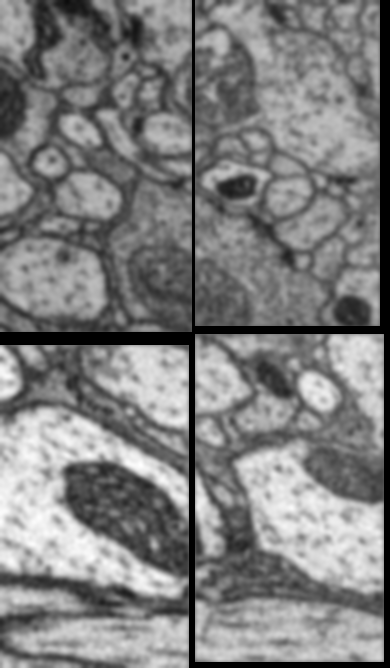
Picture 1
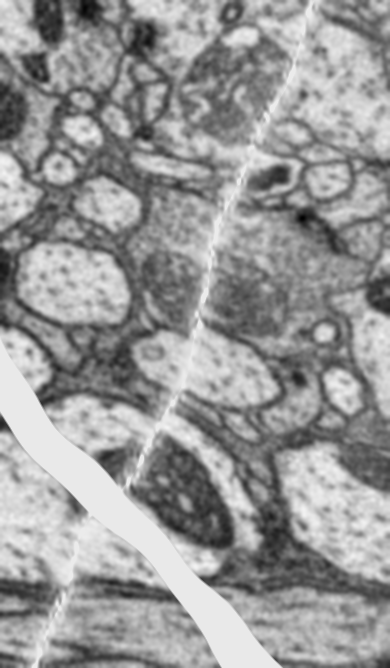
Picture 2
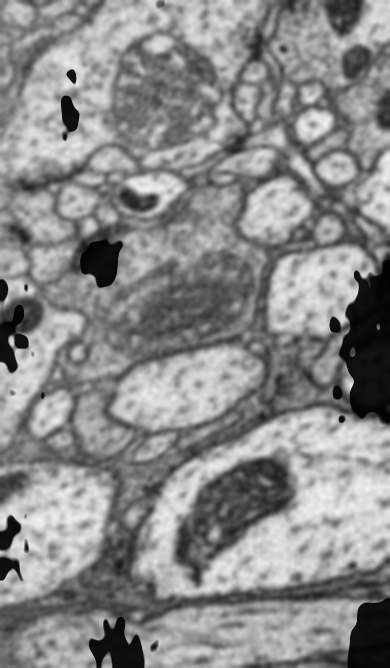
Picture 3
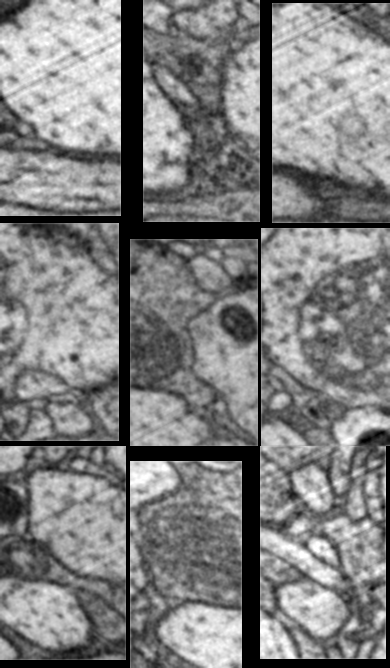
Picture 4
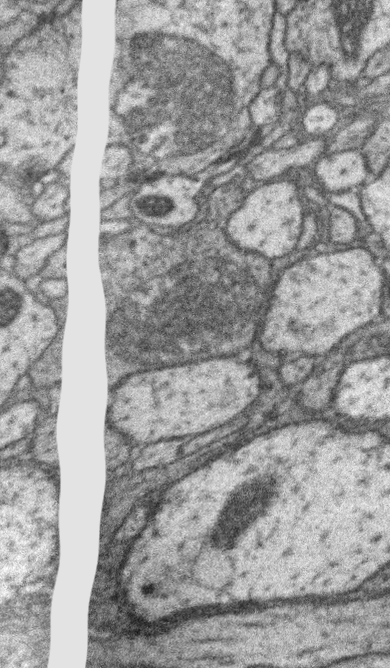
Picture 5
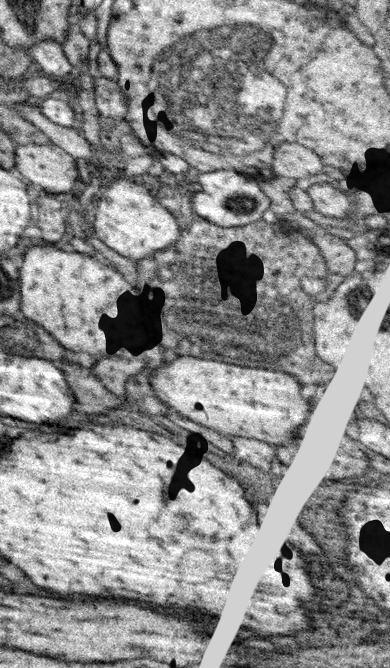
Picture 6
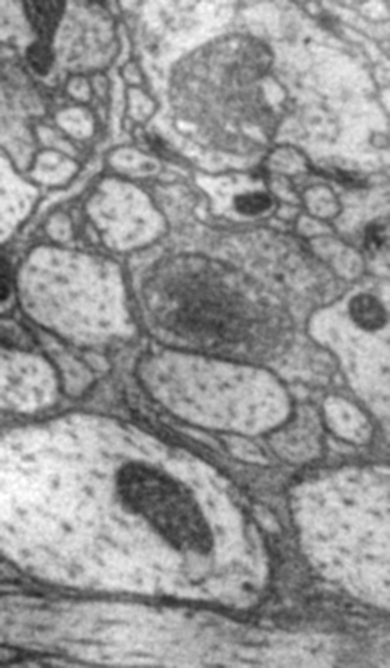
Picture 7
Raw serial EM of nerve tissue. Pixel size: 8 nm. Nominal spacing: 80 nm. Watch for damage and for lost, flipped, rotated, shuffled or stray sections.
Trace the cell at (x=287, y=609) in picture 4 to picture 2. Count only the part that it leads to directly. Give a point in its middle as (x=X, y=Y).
(x=58, y=170)

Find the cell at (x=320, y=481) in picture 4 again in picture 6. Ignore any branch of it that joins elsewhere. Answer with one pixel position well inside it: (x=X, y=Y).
(x=52, y=59)

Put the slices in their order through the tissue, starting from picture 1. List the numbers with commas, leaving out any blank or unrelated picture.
1, 2, 3, 7, 5, 6, 4

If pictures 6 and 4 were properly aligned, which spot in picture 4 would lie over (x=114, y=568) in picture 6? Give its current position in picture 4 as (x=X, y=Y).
(x=115, y=119)

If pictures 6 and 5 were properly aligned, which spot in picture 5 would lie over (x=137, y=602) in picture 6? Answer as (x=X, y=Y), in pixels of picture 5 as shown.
(x=268, y=607)

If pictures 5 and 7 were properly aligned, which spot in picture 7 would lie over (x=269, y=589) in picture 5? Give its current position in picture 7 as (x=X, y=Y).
(x=145, y=588)

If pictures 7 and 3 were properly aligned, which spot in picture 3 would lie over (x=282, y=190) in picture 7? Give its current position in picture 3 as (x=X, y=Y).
(x=107, y=190)

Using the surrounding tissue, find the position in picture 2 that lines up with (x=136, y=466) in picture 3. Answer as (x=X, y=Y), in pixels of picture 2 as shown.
(x=267, y=449)

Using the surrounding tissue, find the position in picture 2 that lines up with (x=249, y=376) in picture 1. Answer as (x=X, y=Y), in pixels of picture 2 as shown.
(x=267, y=369)

